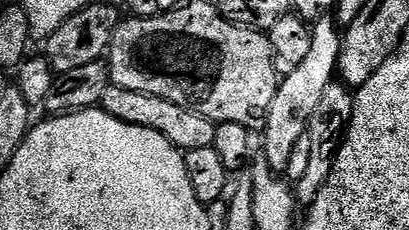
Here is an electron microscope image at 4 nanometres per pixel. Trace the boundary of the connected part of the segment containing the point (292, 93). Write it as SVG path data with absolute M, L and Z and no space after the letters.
M332 18L319 19L311 25L311 29L310 55L303 60L302 66L298 66L298 70L294 70L294 74L281 79L280 89L276 91L274 102L267 110L266 123L263 125L263 128L265 127L263 159L277 174L286 172L291 155L294 154L294 146L309 131L314 110L318 110L322 94L326 94L338 72L342 32L337 21Z

